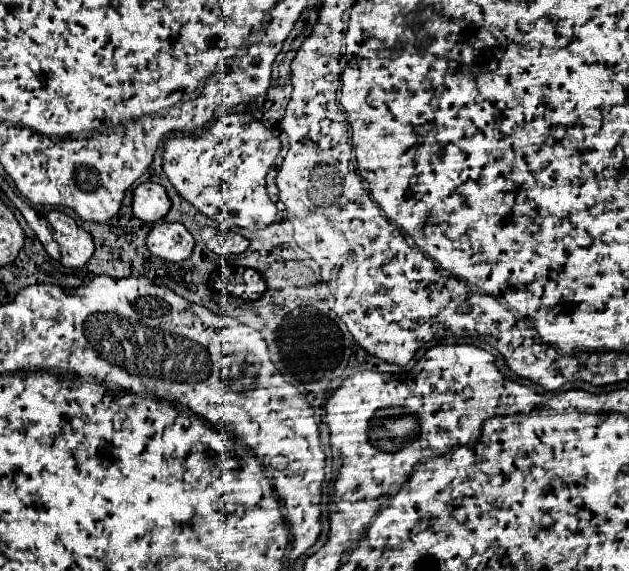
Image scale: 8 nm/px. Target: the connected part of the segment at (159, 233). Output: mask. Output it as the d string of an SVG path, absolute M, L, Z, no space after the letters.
M160 223L148 233L146 247L160 259L184 261L194 249L194 237L182 223Z

